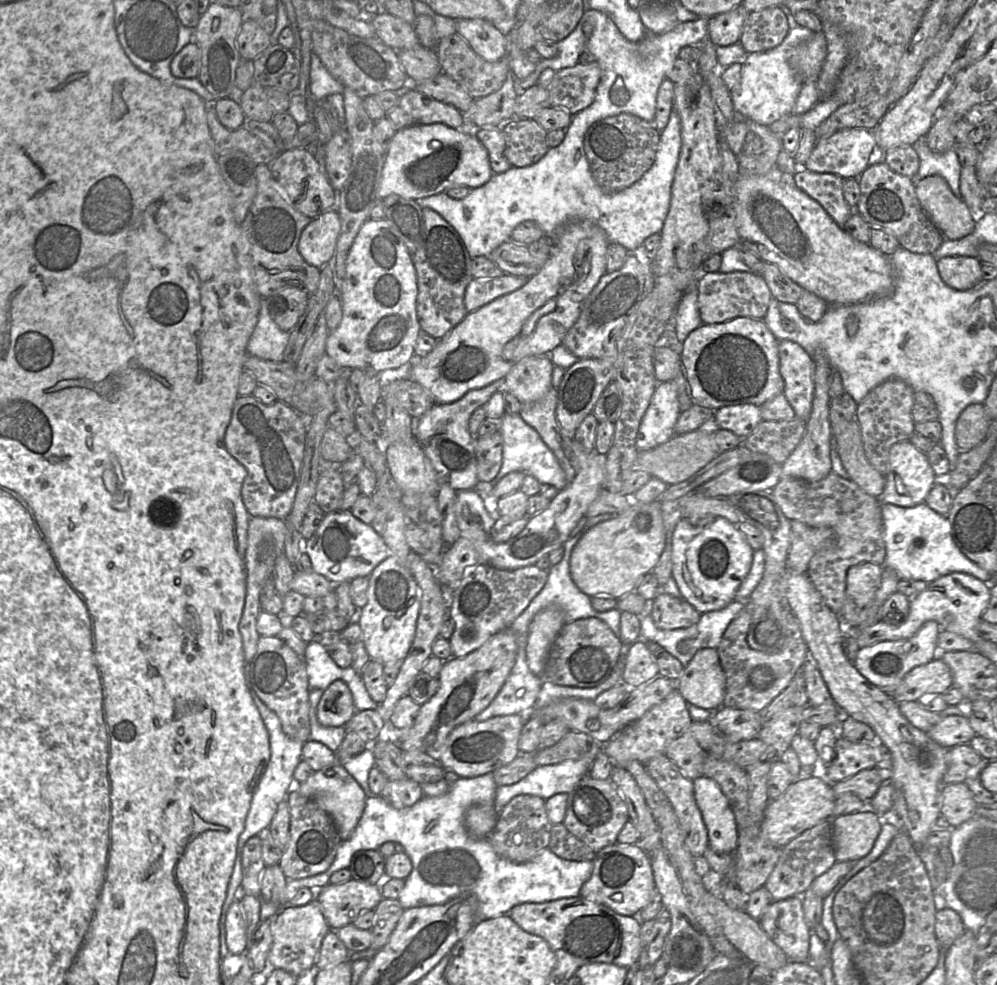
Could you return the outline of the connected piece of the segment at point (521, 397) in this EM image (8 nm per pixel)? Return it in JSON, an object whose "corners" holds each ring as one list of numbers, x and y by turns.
{"corners":[[549,355,528,356,515,363,504,380,504,391,514,395,521,404,541,399,552,387,554,364]]}

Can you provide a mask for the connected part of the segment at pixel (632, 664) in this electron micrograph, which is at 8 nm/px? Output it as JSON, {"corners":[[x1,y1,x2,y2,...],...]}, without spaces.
{"corners":[[639,639,625,647,627,647,627,655,622,683,636,688,659,675,658,665,645,641]]}

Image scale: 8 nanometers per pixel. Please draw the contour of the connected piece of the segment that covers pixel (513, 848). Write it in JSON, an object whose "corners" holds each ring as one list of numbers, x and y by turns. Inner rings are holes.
{"corners":[[528,794,515,796,499,813,496,827,489,835,495,852,514,863,525,863,548,847,552,824,545,809,545,800]]}

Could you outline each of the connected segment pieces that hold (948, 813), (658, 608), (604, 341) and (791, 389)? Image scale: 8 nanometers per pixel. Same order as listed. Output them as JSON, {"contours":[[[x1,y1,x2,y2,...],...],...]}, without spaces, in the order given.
{"contours":[[[964,782,944,784,941,790,941,816,953,829,974,817,977,803]],[[658,593,650,604,650,616,655,626,662,630,689,628,701,618,701,613,682,597]],[[629,254,623,266,612,273,606,272,585,299,580,315,575,324,566,333,562,344,579,359,603,359,615,363,617,341,627,324,630,314,638,307,644,297,644,267,634,254]],[[779,341,779,370,786,399,796,417,807,421,814,396,815,365,812,357,796,342]]]}

